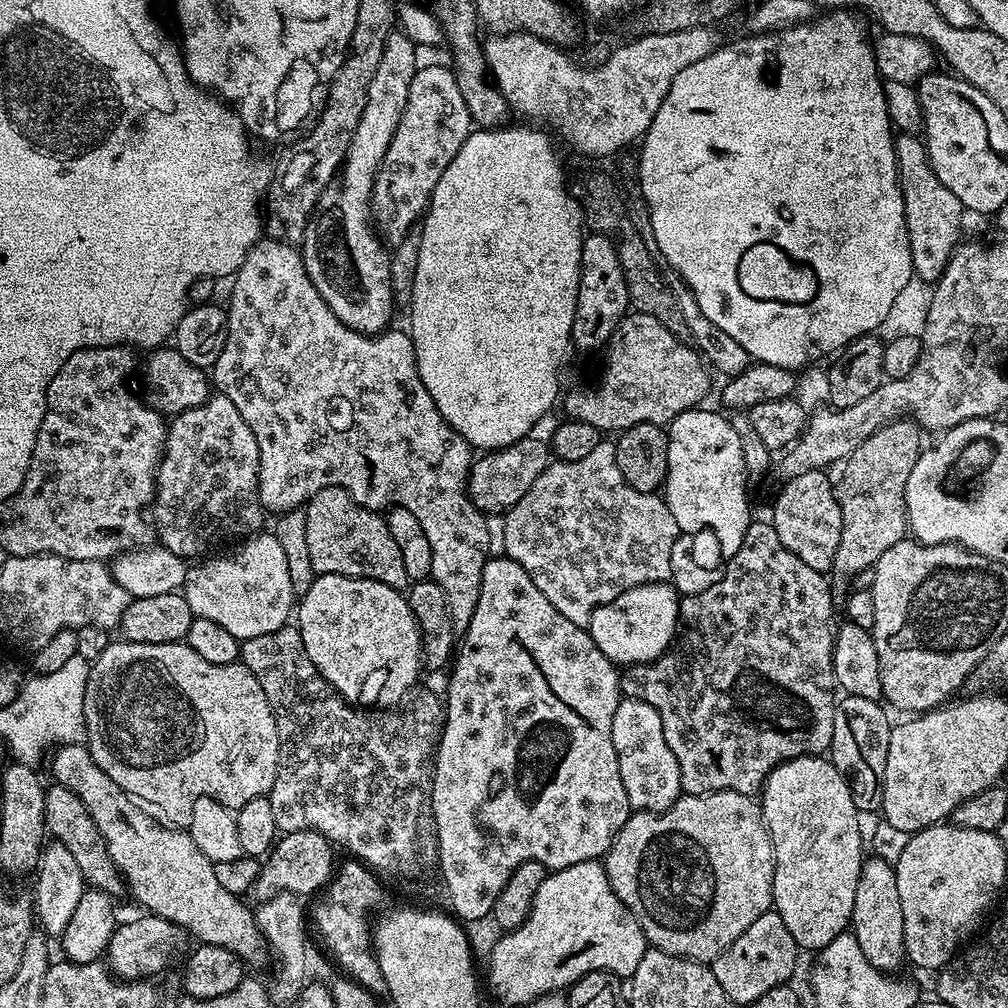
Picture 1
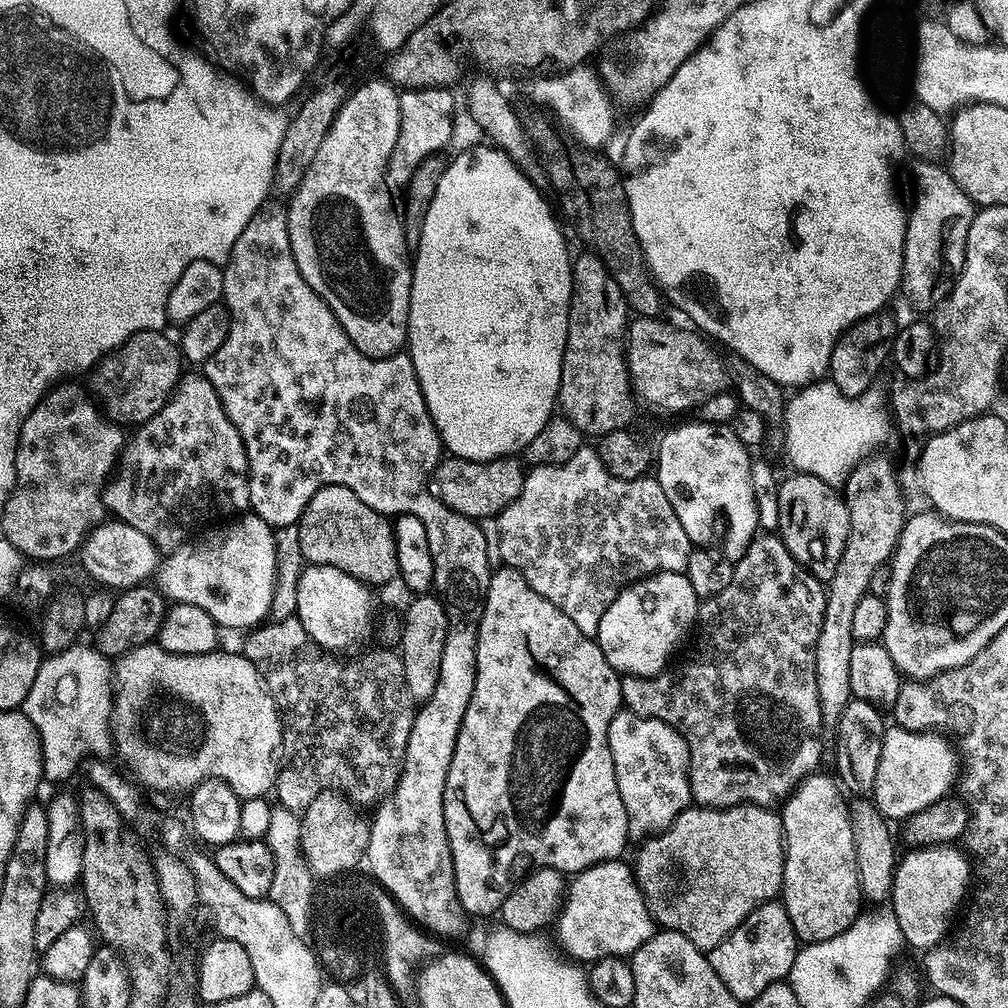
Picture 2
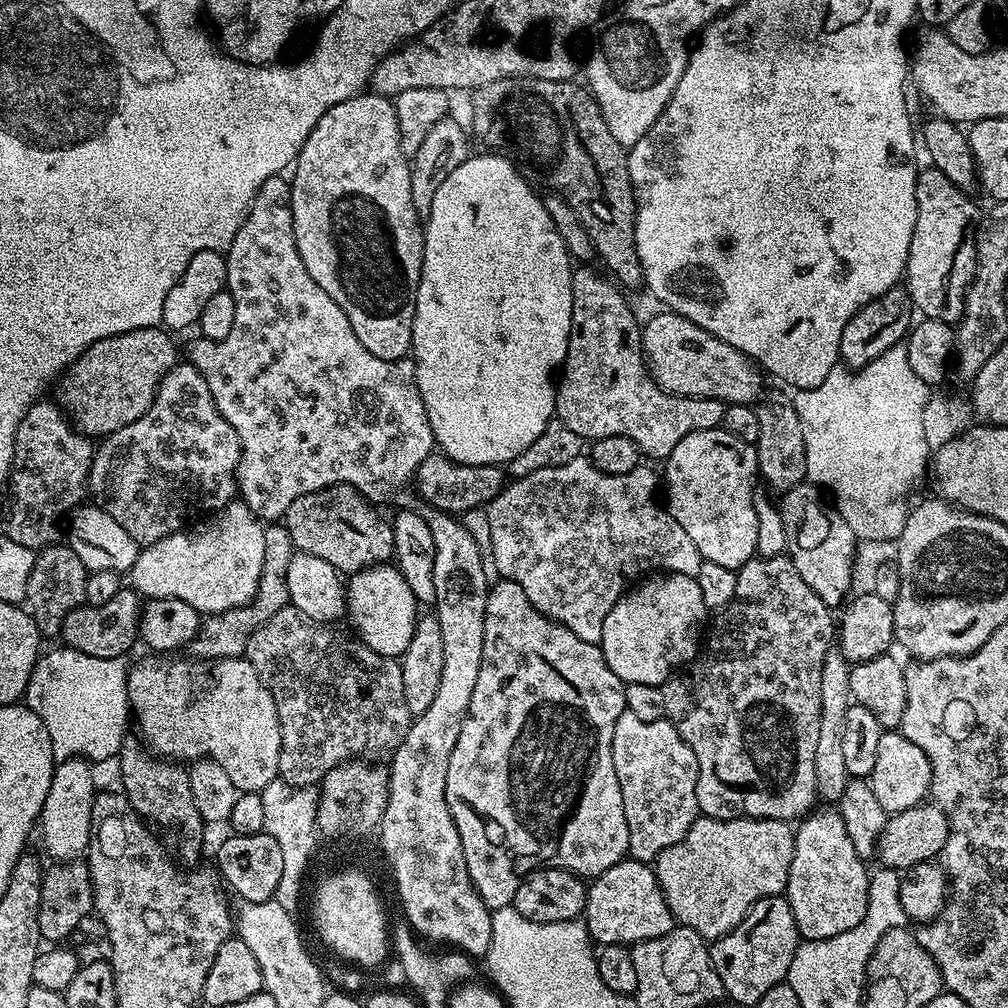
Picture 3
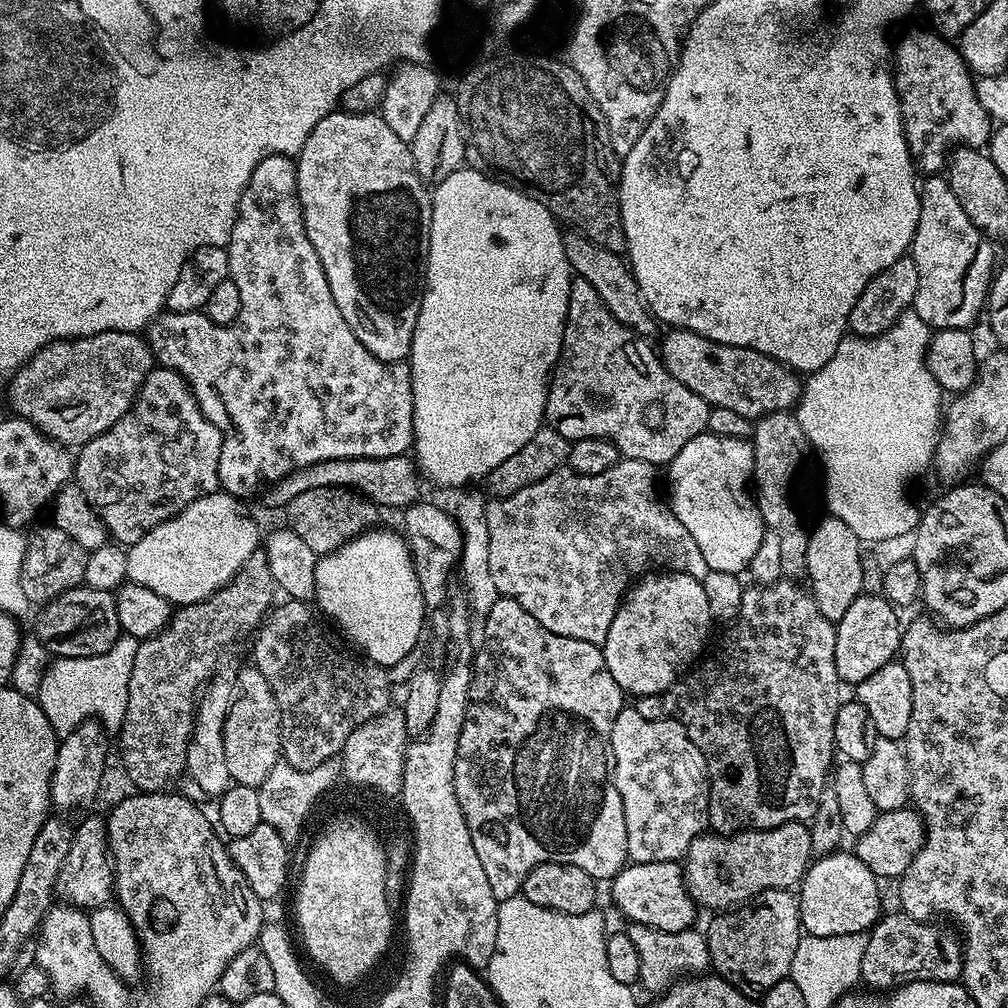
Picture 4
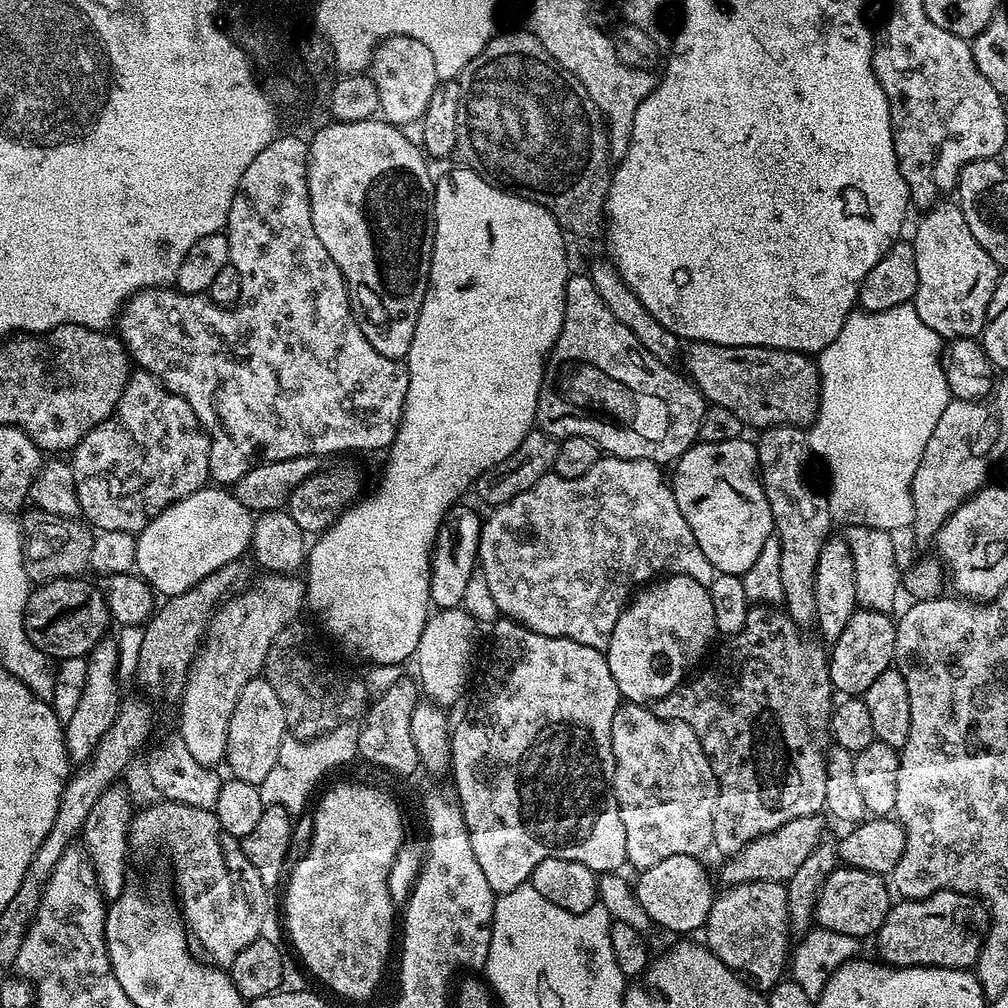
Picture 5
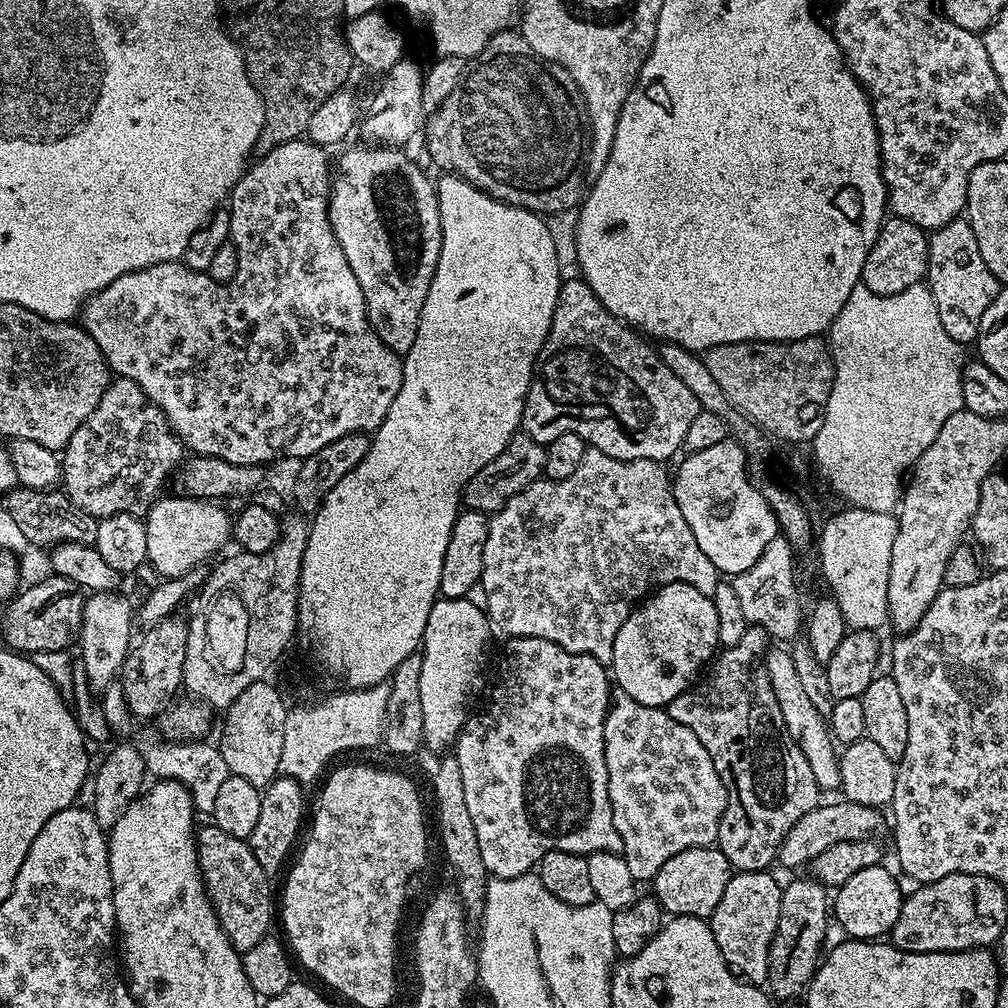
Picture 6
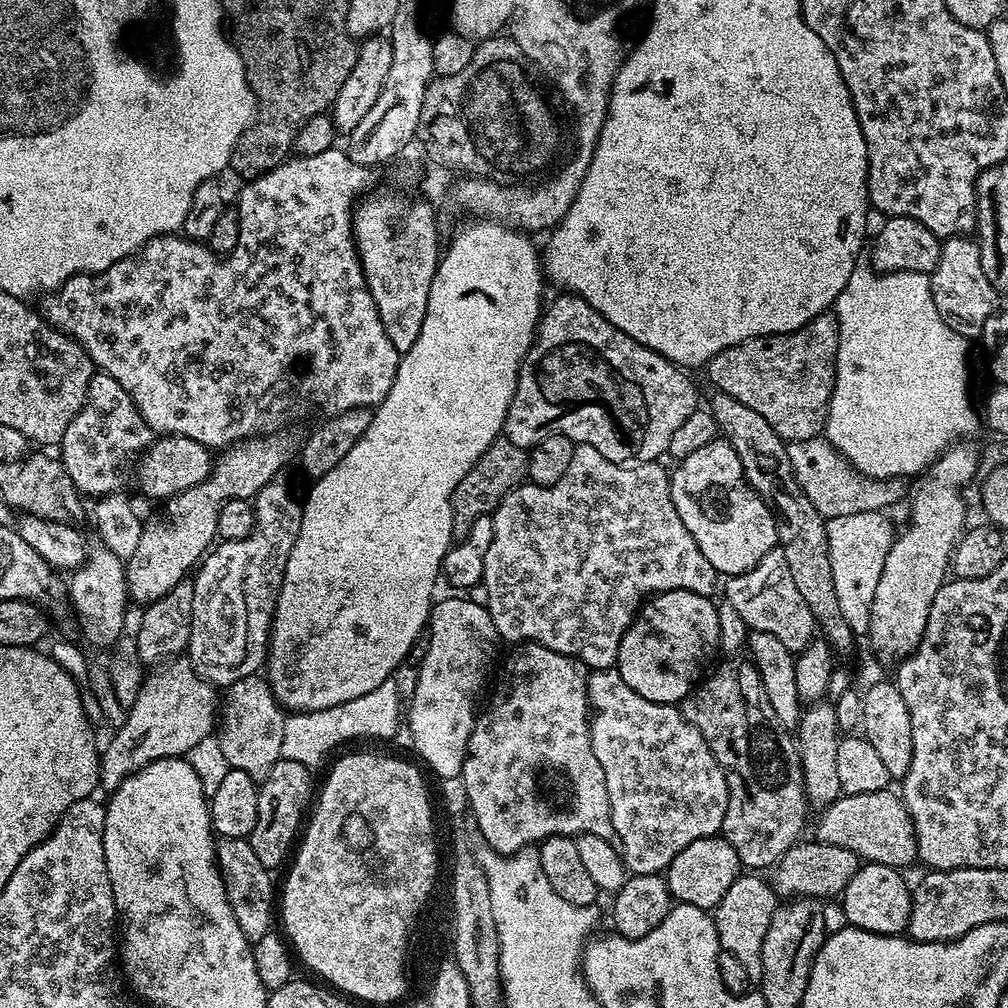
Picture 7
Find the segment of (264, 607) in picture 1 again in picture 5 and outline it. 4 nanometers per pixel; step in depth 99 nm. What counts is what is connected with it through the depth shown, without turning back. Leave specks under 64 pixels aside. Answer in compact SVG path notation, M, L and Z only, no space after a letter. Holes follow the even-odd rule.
M205 486L184 499L162 508L136 536L135 571L151 586L153 593L177 596L202 582L214 570L241 559L252 543L253 513L231 491Z

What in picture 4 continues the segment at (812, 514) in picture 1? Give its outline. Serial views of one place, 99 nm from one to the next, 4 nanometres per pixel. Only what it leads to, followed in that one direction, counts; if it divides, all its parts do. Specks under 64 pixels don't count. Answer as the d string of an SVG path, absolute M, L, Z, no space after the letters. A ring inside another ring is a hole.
M825 515L825 520L820 520L811 525L806 546L806 573L807 579L812 579L810 595L812 600L822 610L826 619L839 622L842 614L850 610L851 604L865 591L863 584L865 557L860 557L862 541L856 537L854 530L846 526L837 516Z

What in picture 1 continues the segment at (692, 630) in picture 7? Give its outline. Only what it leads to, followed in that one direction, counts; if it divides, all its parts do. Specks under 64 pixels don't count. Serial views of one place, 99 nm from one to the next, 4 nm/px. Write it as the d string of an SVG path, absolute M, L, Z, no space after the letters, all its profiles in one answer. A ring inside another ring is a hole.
M671 583L643 584L634 586L614 602L606 602L606 606L598 606L586 626L592 640L606 654L606 658L617 666L634 664L651 664L659 656L663 656L672 647L678 636L680 622L680 601Z

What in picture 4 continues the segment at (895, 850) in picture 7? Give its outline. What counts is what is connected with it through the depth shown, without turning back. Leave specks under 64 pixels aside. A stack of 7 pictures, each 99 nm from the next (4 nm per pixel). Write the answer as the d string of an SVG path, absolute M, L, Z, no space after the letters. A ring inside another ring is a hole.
M791 820L773 828L758 828L730 836L701 834L688 847L682 867L688 892L701 909L731 910L771 888L795 889L813 859L809 825Z

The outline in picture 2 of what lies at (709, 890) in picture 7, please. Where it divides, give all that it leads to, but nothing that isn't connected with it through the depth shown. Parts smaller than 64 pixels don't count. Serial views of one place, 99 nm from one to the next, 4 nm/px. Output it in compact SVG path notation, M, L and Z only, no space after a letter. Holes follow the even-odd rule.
M623 859L607 860L571 877L554 928L556 926L556 936L560 939L561 946L573 956L569 956L573 961L595 962L607 956L628 958L638 950L638 946L642 946L642 942L646 942L652 936L654 931L652 915L649 914L640 886L636 883L633 869L629 865L627 868L624 863Z

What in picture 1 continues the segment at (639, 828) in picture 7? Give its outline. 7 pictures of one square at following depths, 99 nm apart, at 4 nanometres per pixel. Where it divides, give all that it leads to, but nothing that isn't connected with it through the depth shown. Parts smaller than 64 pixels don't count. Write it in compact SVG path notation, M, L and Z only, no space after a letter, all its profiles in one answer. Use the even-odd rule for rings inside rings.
M621 699L618 710L614 710L612 745L618 754L618 766L622 774L622 786L626 786L629 809L637 812L665 812L671 804L680 799L682 789L680 787L678 758L674 758L674 750L670 750L670 746L666 746L662 718L658 718L658 710L654 710L654 706L641 700Z

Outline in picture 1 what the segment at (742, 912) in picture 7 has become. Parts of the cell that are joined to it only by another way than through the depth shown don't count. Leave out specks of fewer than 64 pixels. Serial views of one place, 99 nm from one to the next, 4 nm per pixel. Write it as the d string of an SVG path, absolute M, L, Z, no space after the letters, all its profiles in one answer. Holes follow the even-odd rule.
M774 910L762 914L755 922L750 922L746 930L723 954L711 965L714 978L718 978L718 986L726 990L727 996L737 1004L746 1006L766 990L787 985L795 966L797 946L794 938L790 938L790 930L786 930L786 922Z

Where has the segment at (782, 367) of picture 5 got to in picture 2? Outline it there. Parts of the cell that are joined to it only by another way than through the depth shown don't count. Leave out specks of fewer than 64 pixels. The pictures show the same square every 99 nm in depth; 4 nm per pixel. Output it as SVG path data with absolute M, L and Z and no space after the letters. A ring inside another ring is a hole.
M641 316L629 323L626 359L630 388L637 401L664 412L684 412L687 408L695 409L705 404L711 396L729 387L721 355L716 354L699 331L691 331L675 328L664 318L655 316Z

